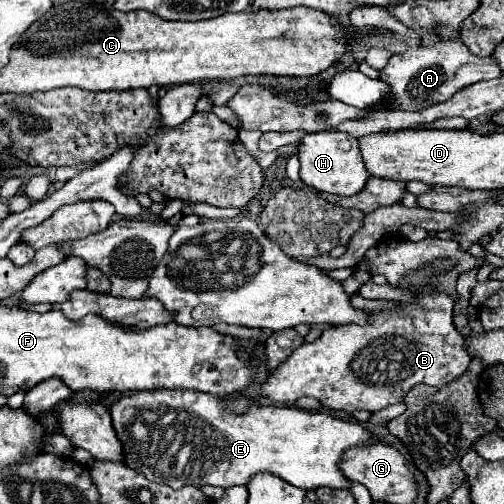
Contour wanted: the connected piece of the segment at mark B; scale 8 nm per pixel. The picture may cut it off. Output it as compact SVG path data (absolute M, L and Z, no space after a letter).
M418 293L418 303L404 303L402 309L376 311L366 325L328 327L314 343L304 343L282 361L260 385L258 397L234 393L220 397L224 409L240 415L250 405L268 399L272 403L294 403L300 397L316 397L322 407L346 413L376 413L388 405L402 403L406 393L418 385L446 385L466 371L470 355L452 321L454 301L444 293Z

